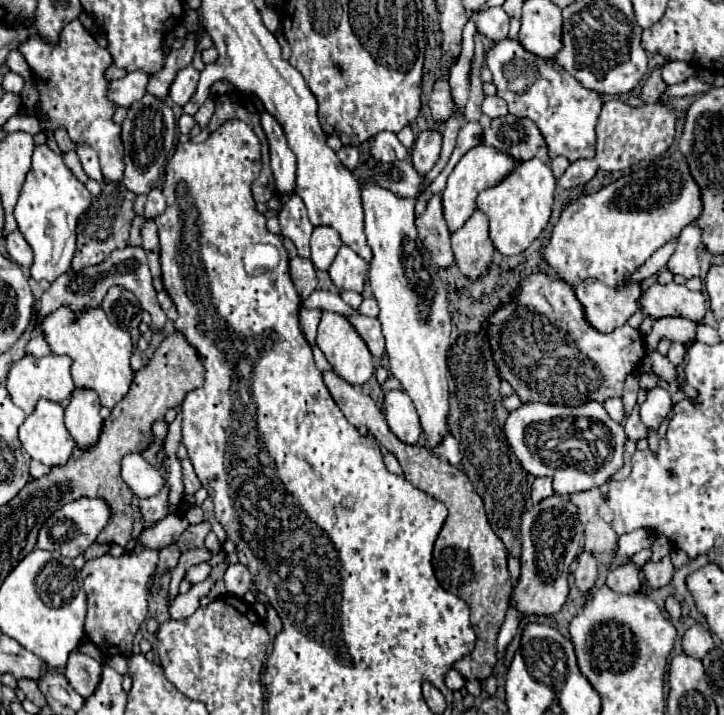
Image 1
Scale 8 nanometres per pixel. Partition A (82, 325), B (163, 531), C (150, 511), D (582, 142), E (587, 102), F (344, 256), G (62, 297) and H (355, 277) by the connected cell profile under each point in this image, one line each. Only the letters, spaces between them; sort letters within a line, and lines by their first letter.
A
B
C
D E
F H
G

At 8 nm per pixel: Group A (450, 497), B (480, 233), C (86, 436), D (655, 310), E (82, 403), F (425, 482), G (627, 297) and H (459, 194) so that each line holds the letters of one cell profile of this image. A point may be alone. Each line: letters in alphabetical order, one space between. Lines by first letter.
A F
B
C E
D
G
H

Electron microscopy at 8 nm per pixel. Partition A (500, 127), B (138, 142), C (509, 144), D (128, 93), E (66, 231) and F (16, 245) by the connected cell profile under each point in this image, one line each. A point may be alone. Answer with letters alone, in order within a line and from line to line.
A C
B
D
E
F

